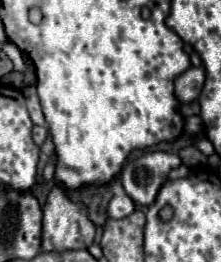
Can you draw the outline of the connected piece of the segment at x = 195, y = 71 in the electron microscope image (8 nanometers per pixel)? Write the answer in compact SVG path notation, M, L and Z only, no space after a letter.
M190 67L176 79L174 95L180 103L192 103L198 99L204 85L204 69L202 67Z

